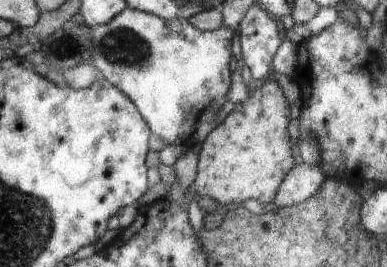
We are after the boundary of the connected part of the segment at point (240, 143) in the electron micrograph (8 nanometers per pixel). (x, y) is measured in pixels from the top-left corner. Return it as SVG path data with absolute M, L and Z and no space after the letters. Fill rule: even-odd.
M273 79L258 84L261 90L262 113L259 119L249 121L239 115L239 109L214 127L203 140L197 175L189 189L197 195L214 199L221 204L238 205L255 199L261 205L272 203L277 189L295 165L289 141L289 105L278 83Z

